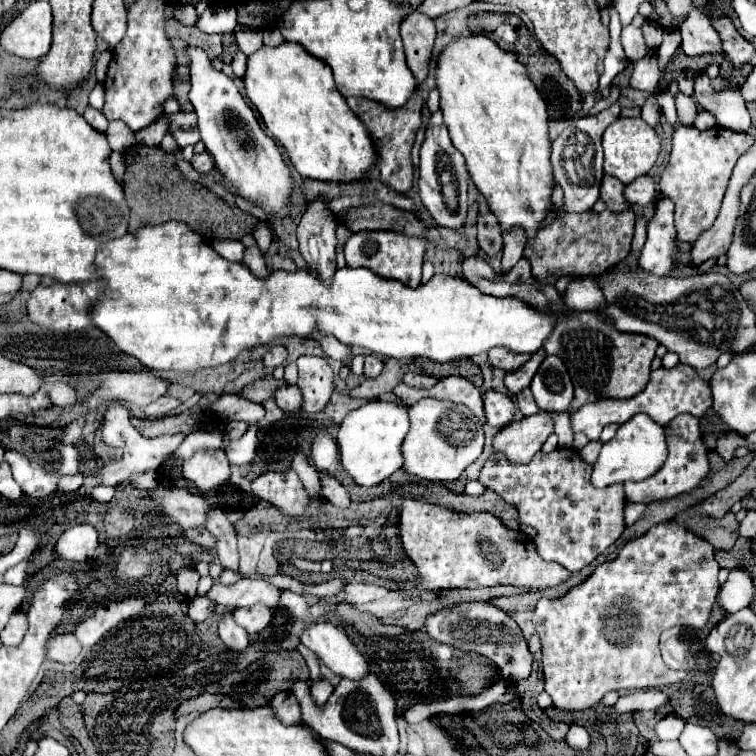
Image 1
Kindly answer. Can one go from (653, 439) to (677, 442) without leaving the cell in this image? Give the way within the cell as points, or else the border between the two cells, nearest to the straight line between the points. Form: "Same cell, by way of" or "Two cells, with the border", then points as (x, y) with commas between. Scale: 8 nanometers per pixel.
Two cells, with the border (623, 483), (645, 480), (660, 470), (667, 458), (664, 427)

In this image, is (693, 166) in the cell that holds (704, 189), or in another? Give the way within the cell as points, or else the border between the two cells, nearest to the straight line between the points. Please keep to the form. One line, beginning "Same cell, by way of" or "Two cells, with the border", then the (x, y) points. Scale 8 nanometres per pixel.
Same cell, by way of (701, 177)

